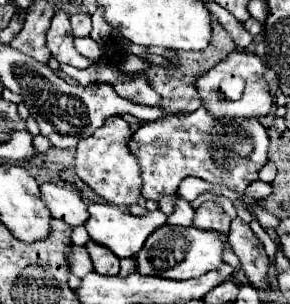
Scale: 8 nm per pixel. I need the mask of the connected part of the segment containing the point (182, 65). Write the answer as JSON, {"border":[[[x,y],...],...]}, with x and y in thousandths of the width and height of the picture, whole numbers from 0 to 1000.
{"border":[[[734,53],[734,132],[721,145],[721,158],[693,164],[693,171],[610,171],[603,191],[576,191],[590,217],[555,217],[555,211],[514,211],[500,230],[486,230],[514,270],[514,283],[555,316],[555,329],[541,336],[548,355],[562,355],[576,375],[610,375],[610,368],[672,368],[693,349],[693,316],[679,316],[679,250],[693,250],[693,237],[721,237],[721,224],[734,224],[748,204],[762,204],[790,171],[817,164],[803,125],[776,105],[776,92],[748,72],[748,59]]]}

